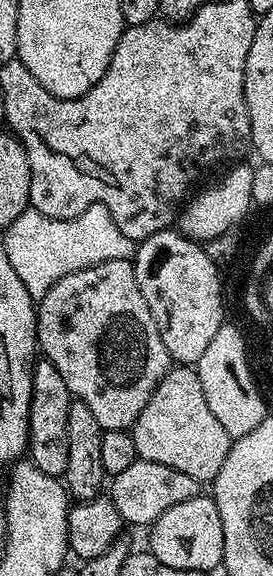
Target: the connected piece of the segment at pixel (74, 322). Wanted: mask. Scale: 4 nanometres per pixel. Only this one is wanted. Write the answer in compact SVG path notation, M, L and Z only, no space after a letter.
M131 259L105 261L101 265L93 265L92 267L81 269L77 273L69 273L69 277L61 277L61 281L54 283L45 293L45 297L38 300L35 334L37 336L37 347L41 352L42 358L44 355L47 358L44 360L50 366L55 367L57 373L61 373L61 377L65 377L65 385L69 385L72 396L85 401L85 405L89 405L93 418L97 420L97 425L101 425L104 431L126 431L130 429L137 421L137 417L141 417L141 409L145 409L153 389L157 389L157 385L166 377L169 370L167 350L161 341L161 333L157 333L157 325L153 321L153 313L149 313L149 305L145 305L145 297L141 297L141 289L137 289L135 264Z

